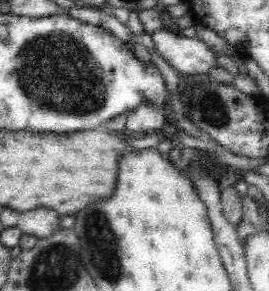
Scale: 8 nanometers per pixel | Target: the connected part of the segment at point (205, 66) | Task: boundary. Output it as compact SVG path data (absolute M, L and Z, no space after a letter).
M157 31L152 34L156 51L169 60L177 72L192 77L206 77L214 66L220 66L218 55L206 42L197 37L184 37L175 31Z

